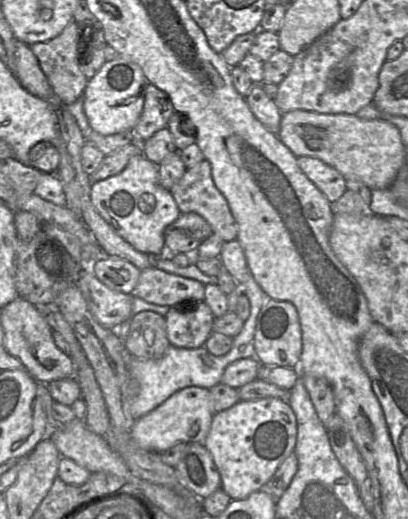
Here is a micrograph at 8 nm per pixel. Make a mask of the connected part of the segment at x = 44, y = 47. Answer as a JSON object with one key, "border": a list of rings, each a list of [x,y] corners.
{"border":[[[72,20],[55,38],[30,45],[40,69],[52,87],[53,96],[64,105],[72,104],[82,98],[88,82],[88,78],[80,71],[77,63],[76,40],[77,23]]]}

